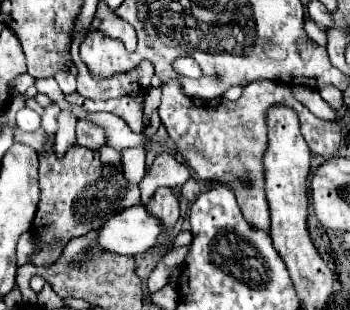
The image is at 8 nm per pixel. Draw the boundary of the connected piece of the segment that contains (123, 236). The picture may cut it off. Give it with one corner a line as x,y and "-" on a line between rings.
141,205
127,207
97,229
97,247
115,255
139,255
151,249
163,227

